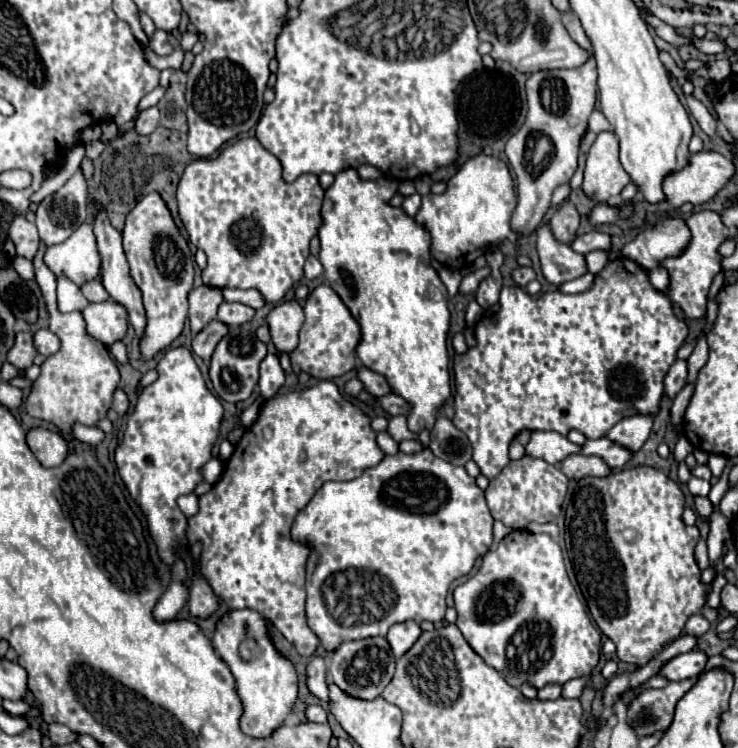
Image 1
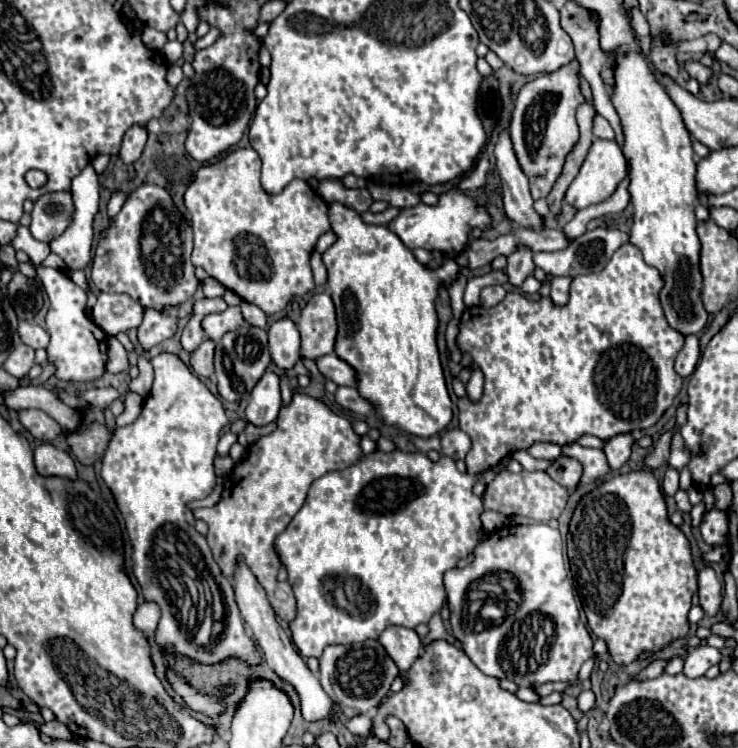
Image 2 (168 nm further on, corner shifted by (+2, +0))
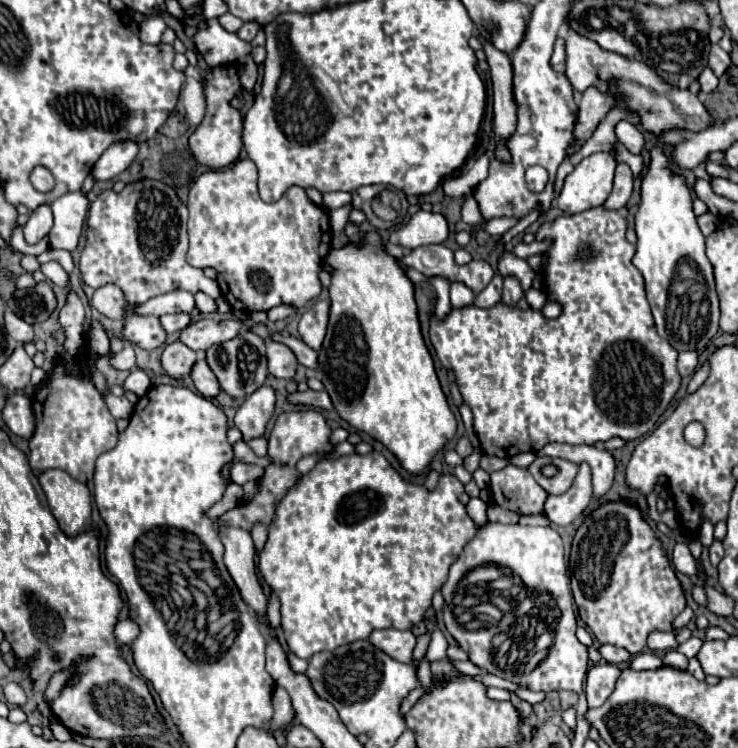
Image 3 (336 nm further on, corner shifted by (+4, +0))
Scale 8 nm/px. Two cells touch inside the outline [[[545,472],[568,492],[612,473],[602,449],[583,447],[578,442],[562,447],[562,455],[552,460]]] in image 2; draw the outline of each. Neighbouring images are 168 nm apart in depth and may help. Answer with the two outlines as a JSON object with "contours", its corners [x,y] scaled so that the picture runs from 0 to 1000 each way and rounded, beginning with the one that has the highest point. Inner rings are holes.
{"contours":[[[[783,591],[767,594],[762,598],[762,608],[779,612],[790,626],[790,635],[780,652],[808,644],[812,639],[828,634],[825,620],[816,600],[808,598],[790,598]]],[[[759,608],[756,612],[752,612],[752,615],[748,615],[738,631],[744,634],[752,644],[768,652],[771,658],[780,652],[790,635],[790,626],[779,612]]]]}

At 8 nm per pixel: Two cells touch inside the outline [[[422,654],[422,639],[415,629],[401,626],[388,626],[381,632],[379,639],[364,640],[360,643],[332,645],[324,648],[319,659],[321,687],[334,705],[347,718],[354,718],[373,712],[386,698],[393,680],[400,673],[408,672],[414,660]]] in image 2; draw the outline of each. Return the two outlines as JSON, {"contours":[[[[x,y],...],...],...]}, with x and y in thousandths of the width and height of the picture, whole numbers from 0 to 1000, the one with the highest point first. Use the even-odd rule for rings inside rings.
{"contours":[[[[526,837],[516,845],[512,858],[538,888],[542,900],[553,898],[560,884],[572,874],[572,854],[562,841]]],[[[512,854],[493,856],[472,864],[444,864],[431,881],[435,918],[463,955],[476,961],[511,948],[523,933],[533,909],[542,904],[538,888],[514,861]]]]}

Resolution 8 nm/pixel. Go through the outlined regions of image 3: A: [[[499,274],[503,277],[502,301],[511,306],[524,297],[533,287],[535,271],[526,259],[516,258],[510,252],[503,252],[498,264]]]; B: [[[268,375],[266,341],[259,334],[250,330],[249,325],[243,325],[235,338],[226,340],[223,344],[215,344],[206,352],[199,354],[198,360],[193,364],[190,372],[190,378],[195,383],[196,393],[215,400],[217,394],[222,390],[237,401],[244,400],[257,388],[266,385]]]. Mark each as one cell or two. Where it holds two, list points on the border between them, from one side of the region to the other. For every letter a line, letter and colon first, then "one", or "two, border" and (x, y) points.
A: two, border (503, 277), (505, 275), (514, 275), (518, 279), (523, 293)
B: two, border (203, 353), (206, 363), (216, 377), (221, 389)

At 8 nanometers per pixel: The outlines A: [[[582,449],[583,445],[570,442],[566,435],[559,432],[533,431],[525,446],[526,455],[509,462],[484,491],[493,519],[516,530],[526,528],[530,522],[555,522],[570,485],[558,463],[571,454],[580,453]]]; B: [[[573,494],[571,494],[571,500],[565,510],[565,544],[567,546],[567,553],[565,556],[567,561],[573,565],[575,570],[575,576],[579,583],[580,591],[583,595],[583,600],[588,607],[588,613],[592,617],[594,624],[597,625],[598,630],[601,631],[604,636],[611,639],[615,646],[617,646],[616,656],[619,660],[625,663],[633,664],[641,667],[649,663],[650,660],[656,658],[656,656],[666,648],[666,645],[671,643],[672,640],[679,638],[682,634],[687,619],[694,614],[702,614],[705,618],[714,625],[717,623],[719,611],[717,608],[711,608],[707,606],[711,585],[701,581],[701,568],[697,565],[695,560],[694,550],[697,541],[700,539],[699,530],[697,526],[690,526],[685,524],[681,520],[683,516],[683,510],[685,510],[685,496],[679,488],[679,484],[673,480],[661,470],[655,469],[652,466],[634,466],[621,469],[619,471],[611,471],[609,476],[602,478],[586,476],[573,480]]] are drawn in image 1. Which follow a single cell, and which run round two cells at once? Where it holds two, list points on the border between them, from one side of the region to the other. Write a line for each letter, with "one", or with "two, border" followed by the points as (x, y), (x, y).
A: two, border (526, 455), (540, 457), (549, 463), (557, 465)
B: one

